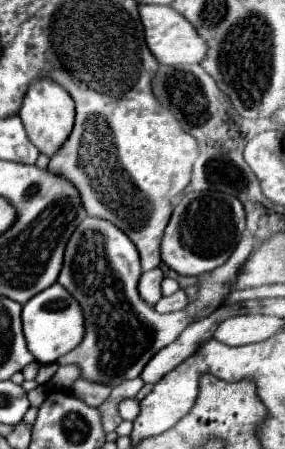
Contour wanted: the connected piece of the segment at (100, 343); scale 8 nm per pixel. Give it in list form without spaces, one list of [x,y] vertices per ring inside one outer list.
[[[85,217],[81,227],[77,227],[73,231],[73,235],[67,243],[63,269],[61,269],[59,279],[57,279],[57,283],[61,283],[79,301],[79,305],[83,309],[85,337],[73,351],[65,353],[57,363],[59,365],[77,365],[81,369],[83,379],[93,381],[93,383],[105,383],[111,387],[119,385],[121,381],[139,377],[143,367],[149,363],[149,359],[155,353],[159,353],[163,347],[167,347],[173,339],[177,339],[187,329],[187,325],[191,325],[197,319],[199,311],[209,309],[209,307],[217,309],[229,299],[229,295],[233,293],[233,277],[237,277],[237,269],[241,269],[241,261],[245,261],[245,257],[249,257],[249,253],[253,251],[253,243],[255,243],[253,235],[245,233],[245,237],[237,245],[237,249],[233,251],[229,261],[225,265],[221,265],[219,269],[211,271],[209,277],[201,281],[197,301],[193,301],[193,305],[189,305],[187,309],[163,315],[163,313],[157,313],[149,303],[145,303],[137,291],[137,283],[139,283],[143,269],[141,269],[139,253],[137,253],[137,247],[133,245],[133,241],[119,227],[111,225],[109,221],[99,219],[99,217]]]

